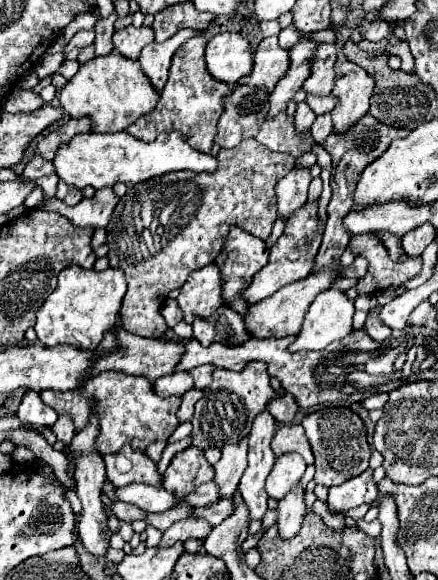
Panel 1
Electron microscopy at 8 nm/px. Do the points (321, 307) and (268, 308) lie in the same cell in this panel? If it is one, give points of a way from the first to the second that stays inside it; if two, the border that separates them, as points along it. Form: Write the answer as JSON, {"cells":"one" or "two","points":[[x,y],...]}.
{"cells":"two","points":[[294,337],[301,332],[305,315],[315,297],[319,293],[332,288]]}

